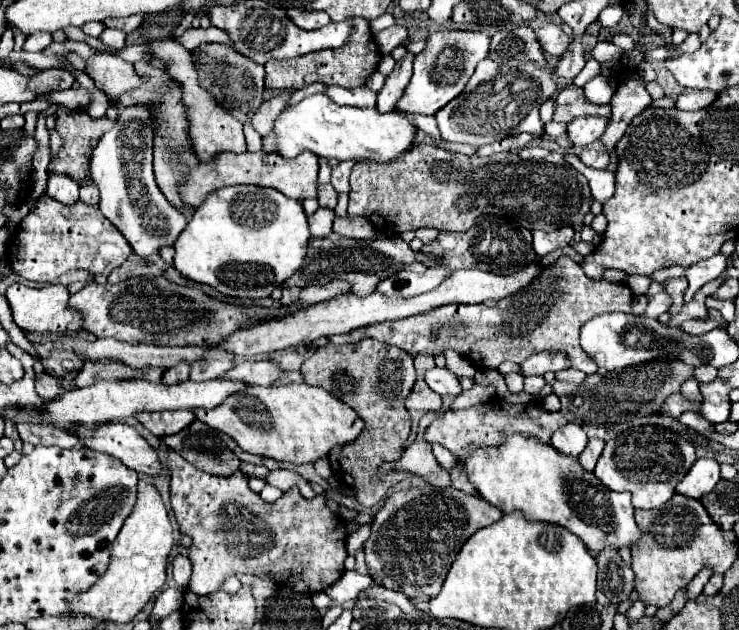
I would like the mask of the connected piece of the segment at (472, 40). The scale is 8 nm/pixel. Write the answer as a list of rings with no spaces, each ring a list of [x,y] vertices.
[[[436,30],[426,38],[426,48],[414,58],[414,74],[406,88],[406,96],[398,102],[398,110],[416,114],[436,114],[450,100],[454,100],[474,74],[480,60],[488,56],[490,36],[484,32],[464,30]]]

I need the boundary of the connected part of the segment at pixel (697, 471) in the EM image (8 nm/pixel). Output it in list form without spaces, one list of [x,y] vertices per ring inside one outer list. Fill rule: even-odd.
[[[698,458],[686,478],[678,484],[676,492],[690,496],[690,498],[702,498],[704,494],[712,492],[714,486],[720,480],[720,464],[714,458]]]

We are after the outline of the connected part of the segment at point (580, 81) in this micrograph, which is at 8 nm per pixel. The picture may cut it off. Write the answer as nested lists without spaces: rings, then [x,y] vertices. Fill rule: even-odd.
[[[594,58],[586,62],[586,66],[582,68],[582,72],[574,78],[574,86],[584,86],[588,80],[592,80],[594,76],[600,74],[600,62],[596,62]]]

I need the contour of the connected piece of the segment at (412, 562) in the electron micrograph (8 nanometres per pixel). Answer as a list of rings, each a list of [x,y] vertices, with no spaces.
[[[426,484],[420,492],[420,488],[408,488],[408,490],[400,490],[394,492],[392,496],[388,496],[382,504],[382,508],[376,512],[374,520],[372,520],[372,534],[370,538],[364,542],[364,552],[366,552],[366,566],[370,570],[370,576],[374,582],[378,582],[384,588],[396,590],[406,594],[408,598],[434,598],[442,584],[444,578],[454,562],[454,556],[460,552],[460,548],[464,546],[464,542],[480,528],[486,528],[494,522],[498,522],[502,518],[502,512],[494,506],[490,506],[486,500],[482,500],[480,496],[472,496],[466,494],[458,488],[436,488]]]

